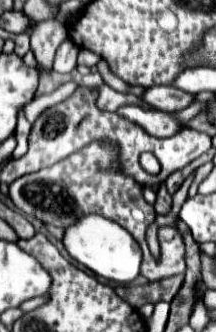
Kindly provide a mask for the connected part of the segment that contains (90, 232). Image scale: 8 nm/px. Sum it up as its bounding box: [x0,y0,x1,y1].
[64,214,142,284]

